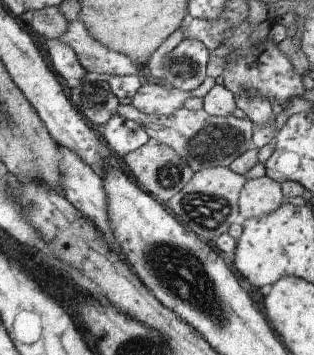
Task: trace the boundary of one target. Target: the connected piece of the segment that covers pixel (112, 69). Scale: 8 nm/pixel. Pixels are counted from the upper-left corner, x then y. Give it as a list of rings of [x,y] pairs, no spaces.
[[[78,19],[68,23],[66,31],[58,39],[74,50],[77,61],[86,71],[107,76],[137,75],[136,64],[126,55],[110,51],[96,41],[88,33],[84,22]]]

